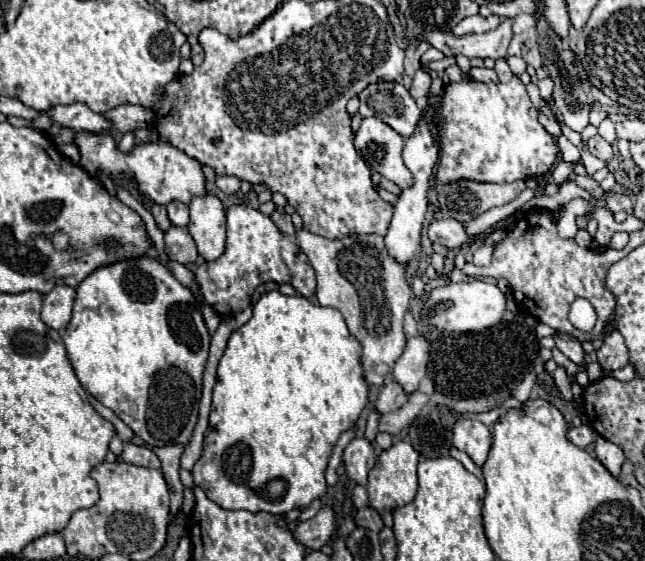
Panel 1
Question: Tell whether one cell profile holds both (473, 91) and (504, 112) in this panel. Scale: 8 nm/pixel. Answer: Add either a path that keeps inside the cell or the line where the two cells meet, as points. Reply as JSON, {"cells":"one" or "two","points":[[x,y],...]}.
{"cells":"one","points":[[481,109]]}

